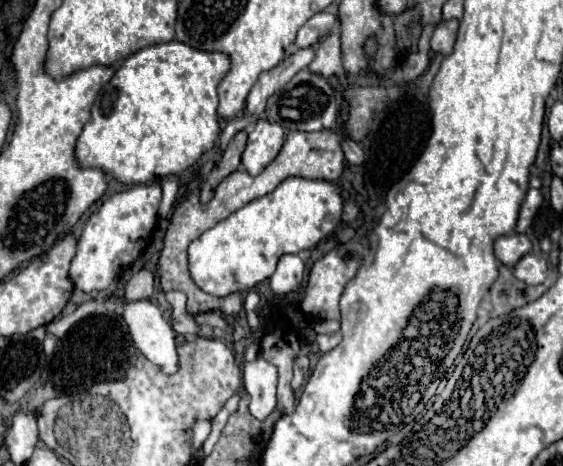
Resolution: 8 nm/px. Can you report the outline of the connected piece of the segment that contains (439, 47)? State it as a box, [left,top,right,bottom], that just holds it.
[430,19,458,55]

